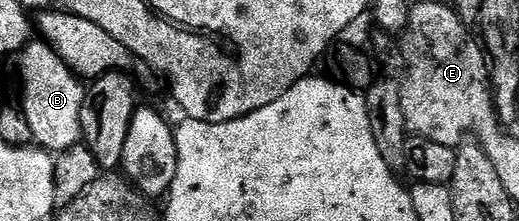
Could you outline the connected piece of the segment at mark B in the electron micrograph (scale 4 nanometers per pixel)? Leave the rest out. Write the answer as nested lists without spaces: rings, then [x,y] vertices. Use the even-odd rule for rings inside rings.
[[[42,39],[31,40],[17,54],[18,77],[22,80],[20,108],[32,127],[34,141],[41,148],[57,155],[82,140],[80,115],[86,102],[87,86],[83,78],[65,65],[64,59]]]

